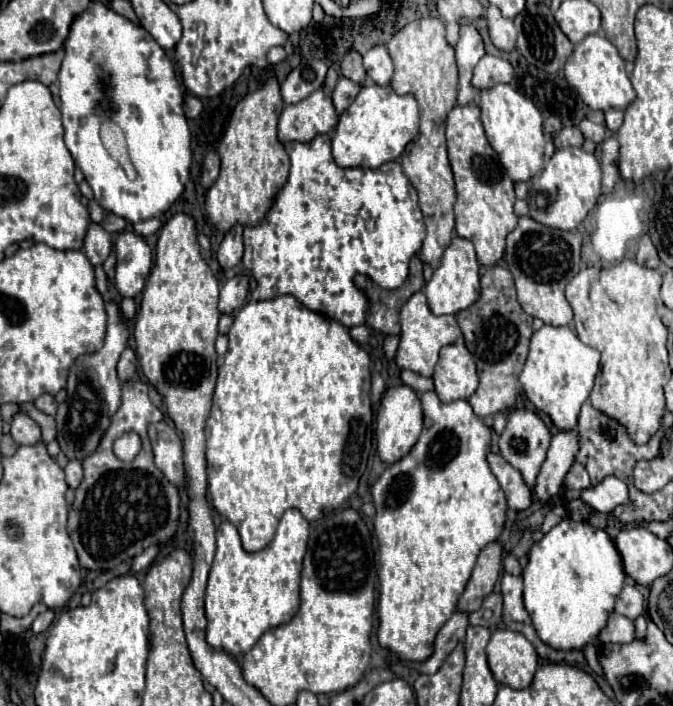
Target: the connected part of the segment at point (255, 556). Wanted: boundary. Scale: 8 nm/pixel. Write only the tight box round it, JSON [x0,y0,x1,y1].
[205,508,309,656]

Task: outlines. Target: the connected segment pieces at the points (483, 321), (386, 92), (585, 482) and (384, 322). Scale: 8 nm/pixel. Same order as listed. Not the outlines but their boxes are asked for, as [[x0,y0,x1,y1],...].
[[455,264,533,418],[333,84,419,168],[565,462,591,492],[355,274,413,334]]

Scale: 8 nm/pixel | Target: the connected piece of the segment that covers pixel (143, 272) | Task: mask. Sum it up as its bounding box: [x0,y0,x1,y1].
[115,230,153,298]

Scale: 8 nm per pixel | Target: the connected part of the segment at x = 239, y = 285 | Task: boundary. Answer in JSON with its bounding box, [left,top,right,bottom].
[219,276,249,314]

